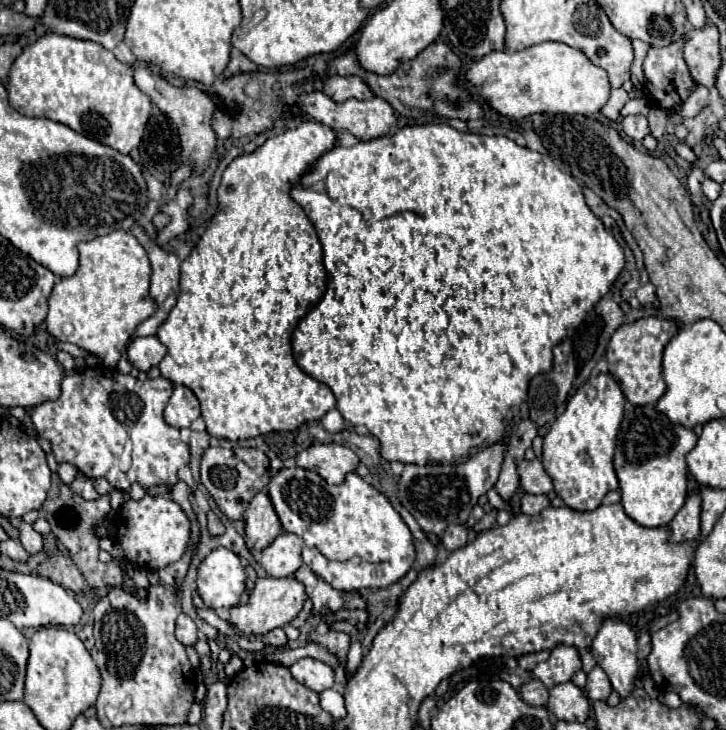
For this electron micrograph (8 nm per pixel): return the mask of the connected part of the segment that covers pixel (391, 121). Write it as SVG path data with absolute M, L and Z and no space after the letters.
M309 93L309 95L303 95L299 97L299 105L303 107L305 113L309 113L315 121L327 125L327 127L343 127L347 129L349 133L353 133L359 141L369 141L369 139L375 139L375 137L381 137L381 135L387 135L389 129L399 121L397 113L393 111L393 107L381 99L381 97L373 97L373 99L367 99L367 101L359 101L359 99L349 99L345 103L337 103L333 101L331 97L327 97L325 93Z

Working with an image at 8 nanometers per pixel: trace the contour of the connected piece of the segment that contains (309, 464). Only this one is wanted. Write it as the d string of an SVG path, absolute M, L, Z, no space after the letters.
M311 445L297 455L297 465L319 473L329 485L341 485L345 475L357 469L359 457L345 445Z

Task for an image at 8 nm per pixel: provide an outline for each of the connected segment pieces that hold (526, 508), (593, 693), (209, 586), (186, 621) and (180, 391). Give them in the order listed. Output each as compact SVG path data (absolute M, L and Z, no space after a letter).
M523 495L521 497L521 513L525 515L537 515L545 507L549 507L547 495Z
M595 665L593 671L587 675L587 685L585 685L587 697L591 701L599 701L599 699L605 701L611 695L611 691L613 691L613 687L611 687L605 671L599 665Z
M229 549L211 551L197 569L197 593L211 609L233 607L245 591L245 571L239 557Z
M183 613L177 617L175 637L177 637L179 643L183 643L185 647L193 647L193 645L197 643L197 627L195 627L195 623L191 621L191 617L187 617L187 615L183 615Z
M177 385L167 407L165 407L165 423L177 429L189 427L199 417L199 401L191 389Z

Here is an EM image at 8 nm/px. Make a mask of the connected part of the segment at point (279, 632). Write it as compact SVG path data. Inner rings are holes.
M279 627L279 629L275 629L275 631L269 631L267 635L263 635L261 637L261 641L265 643L265 645L269 645L269 647L285 647L287 645L287 637L285 637L285 633L283 633L283 629Z

